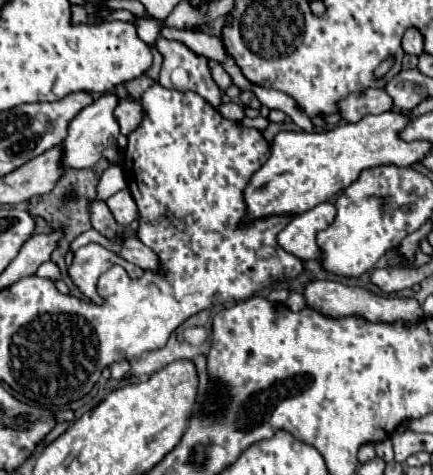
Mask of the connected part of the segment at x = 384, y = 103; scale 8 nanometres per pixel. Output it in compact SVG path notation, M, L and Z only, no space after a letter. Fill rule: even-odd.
M368 88L360 94L350 94L340 104L340 114L346 122L358 122L368 114L384 114L390 112L394 100L380 88Z

